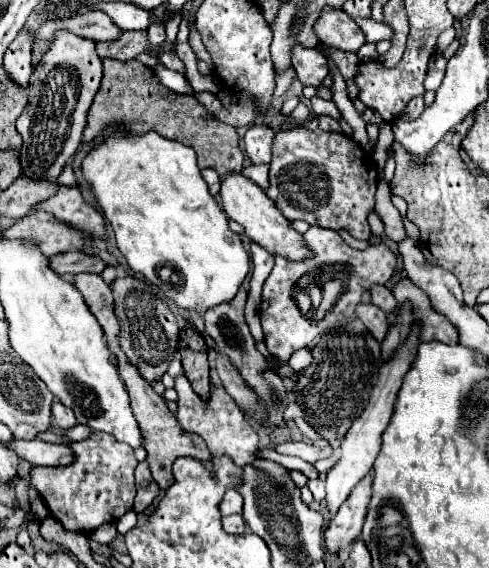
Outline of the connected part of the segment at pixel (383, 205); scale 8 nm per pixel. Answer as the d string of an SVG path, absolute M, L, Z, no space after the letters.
M379 168L379 186L377 186L377 204L375 204L375 212L379 214L383 226L385 226L385 234L399 242L403 240L407 234L405 234L405 228L403 228L403 218L401 214L397 212L397 208L391 204L389 200L389 180L385 180L383 176L383 168Z

